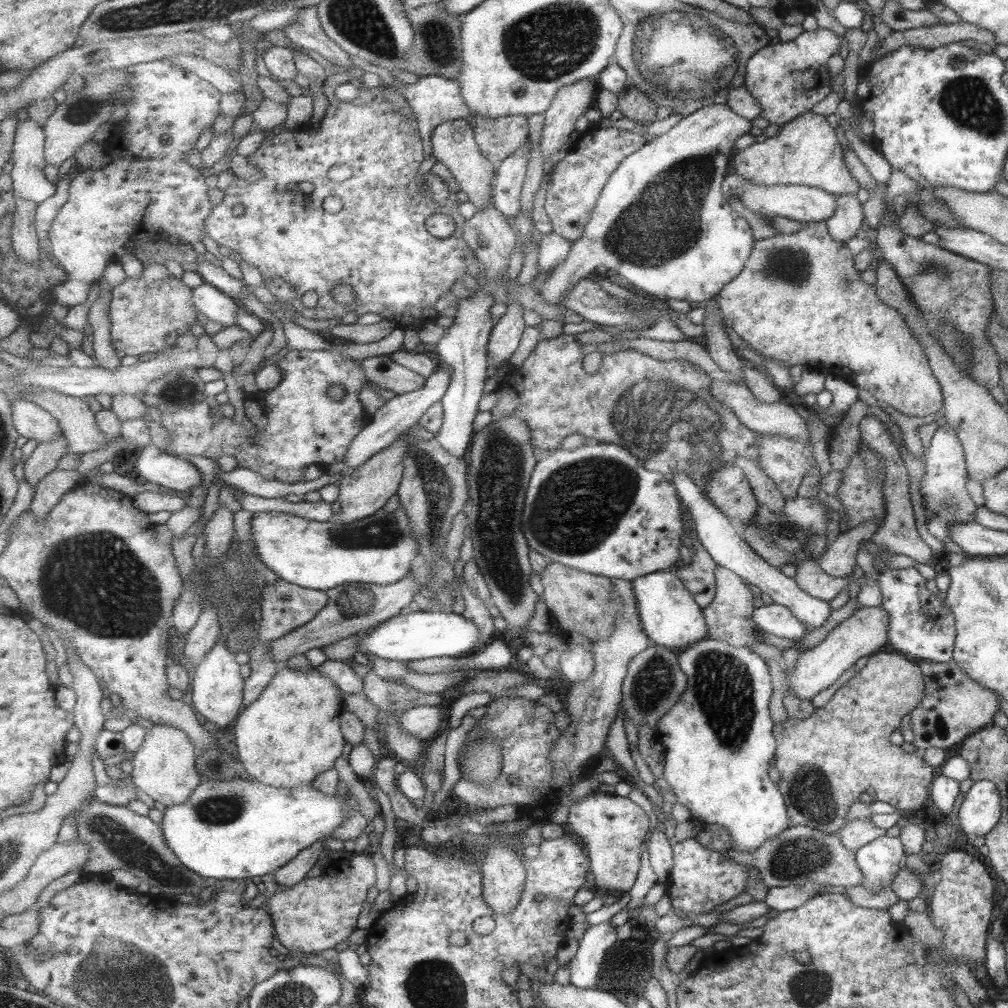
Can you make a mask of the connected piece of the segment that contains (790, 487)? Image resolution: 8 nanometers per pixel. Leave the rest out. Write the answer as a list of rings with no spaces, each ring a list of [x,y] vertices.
[[[760,433],[756,445],[759,468],[777,484],[784,498],[796,498],[797,488],[806,471],[817,465],[813,450],[802,442],[774,434]]]

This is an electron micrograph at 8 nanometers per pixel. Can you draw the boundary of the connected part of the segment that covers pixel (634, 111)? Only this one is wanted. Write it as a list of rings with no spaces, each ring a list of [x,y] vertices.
[[[628,83],[628,86],[618,94],[617,109],[622,114],[640,126],[648,127],[657,116],[656,103],[648,95]]]

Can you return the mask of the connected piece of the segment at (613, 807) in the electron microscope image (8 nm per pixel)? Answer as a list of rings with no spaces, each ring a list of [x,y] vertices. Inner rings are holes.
[[[592,792],[584,800],[573,803],[570,806],[569,822],[565,826],[569,832],[578,834],[582,843],[588,848],[590,855],[591,871],[595,876],[595,883],[599,892],[609,893],[615,890],[630,891],[638,870],[640,870],[640,846],[648,840],[650,834],[650,818],[646,815],[645,810],[630,800],[630,797],[621,797],[616,794],[599,794]]]

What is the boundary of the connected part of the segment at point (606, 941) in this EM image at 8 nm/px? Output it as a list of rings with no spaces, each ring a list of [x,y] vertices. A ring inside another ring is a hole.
[[[610,921],[591,925],[581,940],[577,956],[570,962],[572,984],[578,988],[596,988],[598,972],[607,951],[618,941],[616,926]]]

